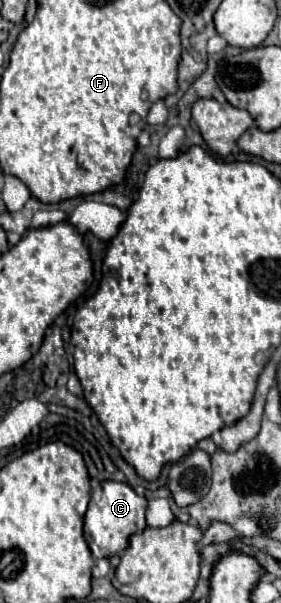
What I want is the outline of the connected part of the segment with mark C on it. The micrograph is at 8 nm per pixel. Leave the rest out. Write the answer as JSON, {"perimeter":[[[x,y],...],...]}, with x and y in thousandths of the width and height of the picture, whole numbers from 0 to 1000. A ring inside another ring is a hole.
{"perimeter":[[[359,798],[352,811],[324,814],[317,844],[302,851],[302,897],[331,917],[331,924],[395,924],[438,914],[459,900],[459,887],[495,884],[523,874],[516,867],[523,828],[488,821],[452,801],[416,798]]]}

